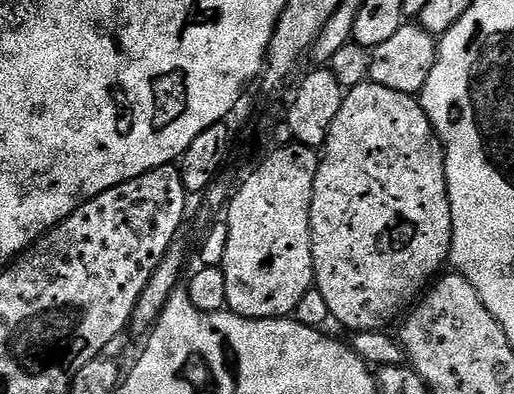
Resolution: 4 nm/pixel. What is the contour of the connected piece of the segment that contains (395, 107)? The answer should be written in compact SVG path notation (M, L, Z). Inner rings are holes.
M370 81L350 88L343 96L341 109L329 129L327 142L321 148L319 172L317 181L313 185L313 201L311 202L311 252L315 269L313 286L321 293L321 297L325 297L331 319L339 322L343 327L348 327L351 333L383 331L386 323L393 322L395 318L398 320L424 294L425 288L436 278L435 271L444 270L443 263L445 267L451 254L452 229L453 221L447 192L443 145L439 142L439 136L436 135L418 98L414 95L397 93L397 89L385 89L385 85L377 85Z

